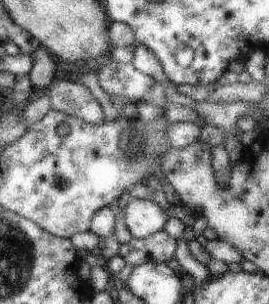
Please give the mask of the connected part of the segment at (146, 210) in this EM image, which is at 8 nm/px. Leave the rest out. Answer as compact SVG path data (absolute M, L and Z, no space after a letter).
M131 198L126 208L123 209L124 222L130 231L134 243L140 243L154 232L164 230L166 215L158 203L152 200Z

